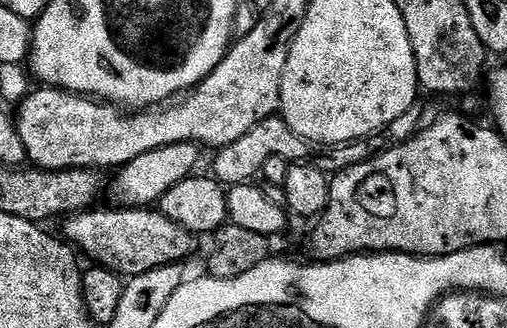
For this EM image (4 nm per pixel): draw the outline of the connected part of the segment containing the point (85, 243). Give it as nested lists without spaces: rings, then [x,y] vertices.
[[[114,206],[109,212],[102,207],[67,215],[61,221],[65,243],[77,249],[83,257],[86,255],[99,268],[112,270],[123,278],[139,276],[160,266],[179,264],[196,248],[195,233],[169,220],[161,210]]]

